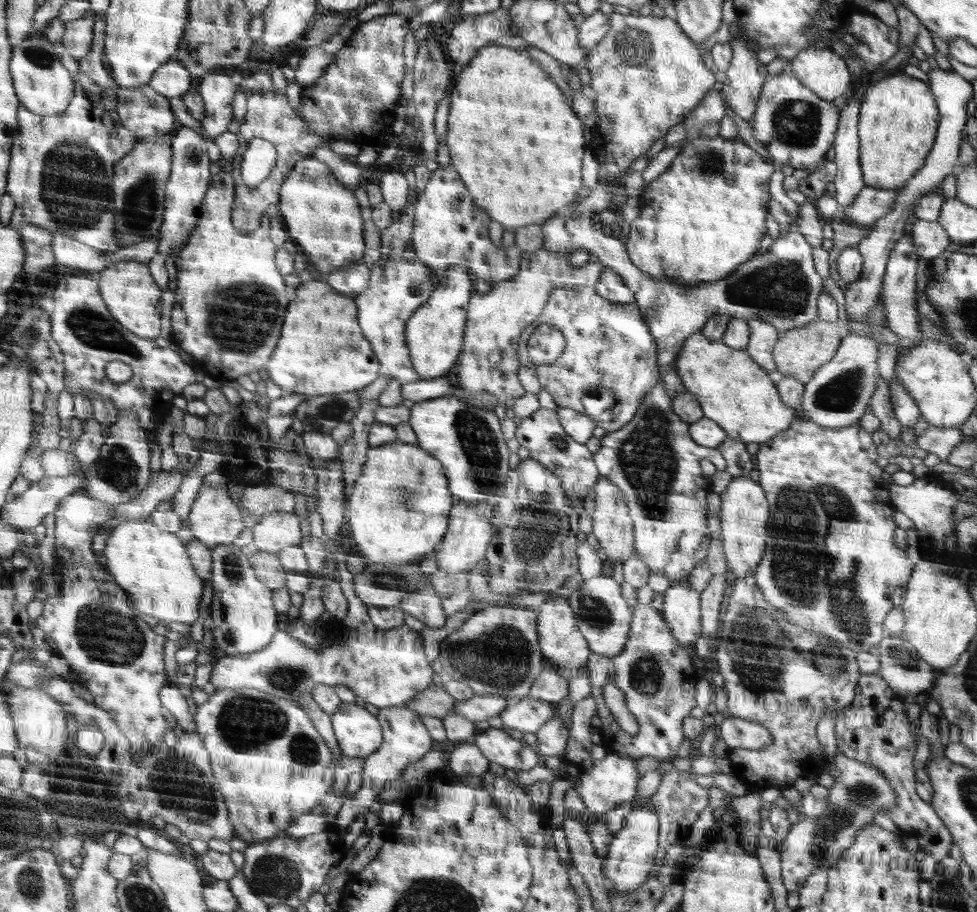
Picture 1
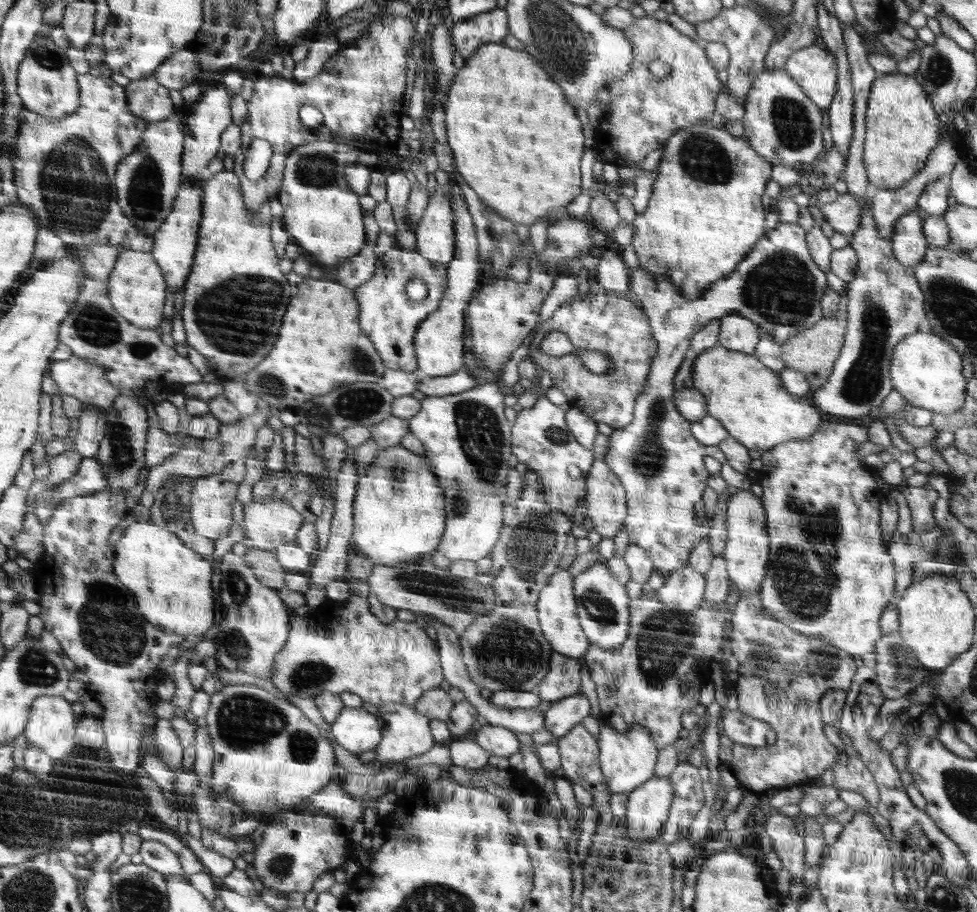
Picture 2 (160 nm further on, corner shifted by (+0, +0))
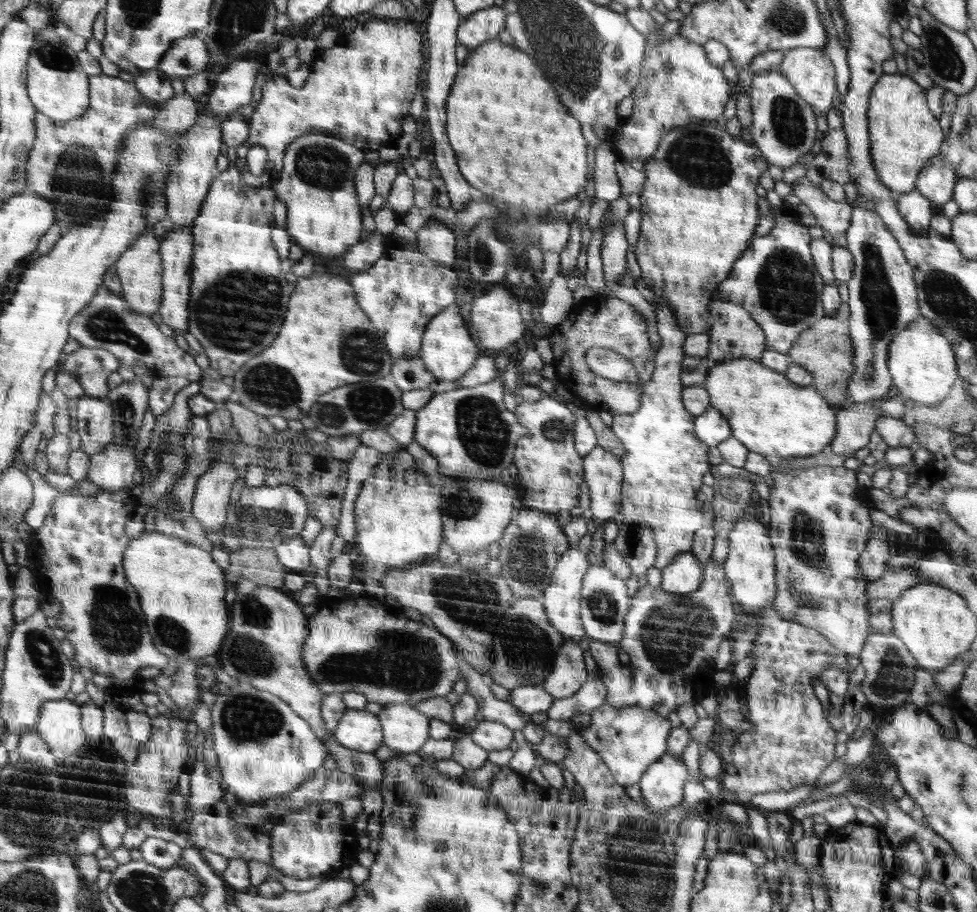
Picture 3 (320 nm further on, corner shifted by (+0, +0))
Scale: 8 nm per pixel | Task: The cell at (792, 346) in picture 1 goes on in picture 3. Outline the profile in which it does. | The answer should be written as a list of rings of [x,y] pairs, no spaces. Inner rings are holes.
[[[846,304],[840,305],[833,315],[820,319],[814,327],[803,331],[787,355],[792,364],[800,365],[812,373],[813,383],[810,386],[817,389],[833,407],[839,409],[848,404],[847,386],[848,379],[855,372],[852,366],[855,354],[850,333],[849,308]]]

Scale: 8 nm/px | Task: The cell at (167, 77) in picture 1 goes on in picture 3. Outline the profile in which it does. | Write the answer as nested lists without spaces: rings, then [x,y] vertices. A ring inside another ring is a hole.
[[[192,34],[176,41],[163,55],[158,68],[173,79],[188,79],[205,72],[210,59],[207,43],[201,35]]]

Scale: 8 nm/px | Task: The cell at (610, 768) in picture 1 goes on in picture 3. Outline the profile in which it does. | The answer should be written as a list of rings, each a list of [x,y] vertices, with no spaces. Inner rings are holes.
[[[606,703],[596,708],[590,716],[590,724],[579,730],[581,738],[602,758],[614,780],[625,787],[639,782],[647,773],[648,766],[663,758],[667,752],[667,738],[675,725],[674,719],[657,715],[656,712],[636,707],[620,710]]]

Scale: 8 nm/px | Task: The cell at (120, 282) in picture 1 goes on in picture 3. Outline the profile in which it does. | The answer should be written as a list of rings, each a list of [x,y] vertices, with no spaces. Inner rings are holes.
[[[151,229],[136,239],[136,242],[128,247],[127,251],[113,264],[117,270],[117,276],[122,288],[122,298],[126,301],[133,313],[150,317],[161,307],[162,300],[162,263],[160,256],[160,238]]]

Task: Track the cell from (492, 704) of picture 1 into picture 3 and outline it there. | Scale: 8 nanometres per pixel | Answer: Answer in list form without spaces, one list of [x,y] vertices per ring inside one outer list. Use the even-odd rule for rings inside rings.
[[[525,685],[510,692],[510,704],[522,713],[546,713],[553,706],[554,698],[544,690],[544,685]]]

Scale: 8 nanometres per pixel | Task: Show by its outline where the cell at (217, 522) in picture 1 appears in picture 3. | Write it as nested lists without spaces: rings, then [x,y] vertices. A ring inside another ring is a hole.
[[[220,460],[197,478],[191,516],[207,533],[218,533],[226,520],[226,504],[230,490],[238,480],[236,468],[229,460]]]

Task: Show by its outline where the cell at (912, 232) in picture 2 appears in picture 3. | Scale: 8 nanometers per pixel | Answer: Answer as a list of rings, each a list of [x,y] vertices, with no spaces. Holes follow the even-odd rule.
[[[918,191],[908,192],[907,195],[897,197],[899,214],[907,222],[913,232],[926,231],[932,219],[933,204]]]

